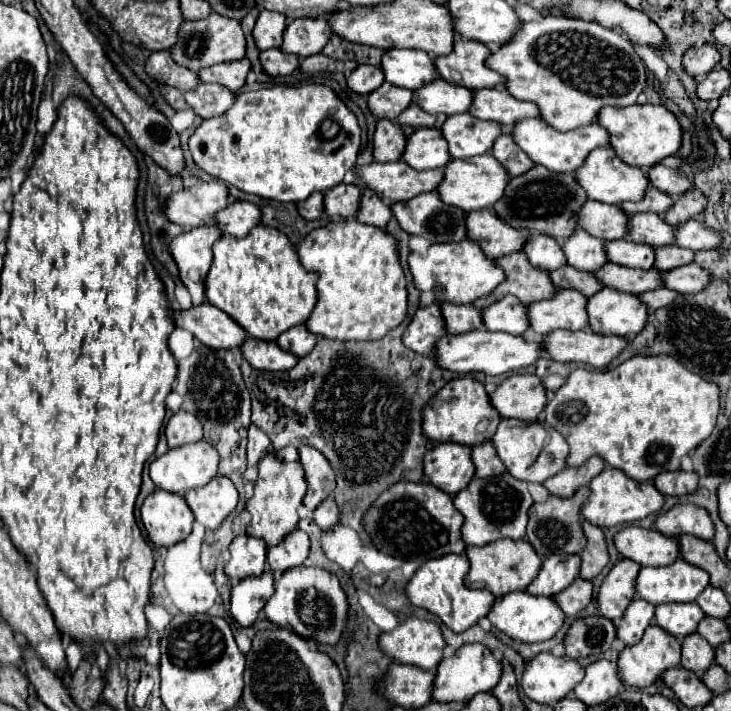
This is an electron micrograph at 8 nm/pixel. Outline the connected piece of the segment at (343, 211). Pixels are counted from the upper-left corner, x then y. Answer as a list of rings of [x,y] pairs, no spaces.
[[[339,183],[333,189],[325,191],[325,213],[329,217],[353,217],[359,209],[359,199],[361,199],[361,189],[357,185],[345,185]]]

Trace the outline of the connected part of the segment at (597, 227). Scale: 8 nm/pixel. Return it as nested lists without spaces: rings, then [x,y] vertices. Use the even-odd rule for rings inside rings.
[[[587,201],[577,213],[577,225],[603,241],[613,241],[605,237],[625,237],[627,221],[629,215],[621,213],[617,205],[601,205],[599,201]]]

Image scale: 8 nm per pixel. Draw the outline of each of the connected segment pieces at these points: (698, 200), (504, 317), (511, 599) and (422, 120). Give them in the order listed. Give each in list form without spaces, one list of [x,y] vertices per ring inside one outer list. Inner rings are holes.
[[[689,189],[675,199],[675,203],[665,211],[665,221],[669,225],[681,225],[693,217],[697,217],[705,209],[705,197],[697,193],[697,189]]]
[[[505,295],[503,299],[483,309],[481,317],[487,331],[521,335],[529,327],[529,321],[525,317],[525,305],[521,305],[513,295]]]
[[[513,591],[509,595],[497,597],[487,617],[495,629],[523,643],[541,643],[551,639],[561,629],[565,619],[565,615],[561,615],[561,609],[551,597],[535,597],[535,595],[529,595],[527,591]]]
[[[409,105],[409,109],[405,109],[405,113],[401,113],[401,117],[397,117],[397,121],[401,125],[409,125],[409,127],[435,127],[435,117],[417,109],[417,105]]]

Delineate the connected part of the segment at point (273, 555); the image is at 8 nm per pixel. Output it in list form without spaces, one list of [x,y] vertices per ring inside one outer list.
[[[301,529],[289,533],[279,545],[267,551],[267,563],[273,571],[283,573],[301,565],[309,555],[309,537]]]

